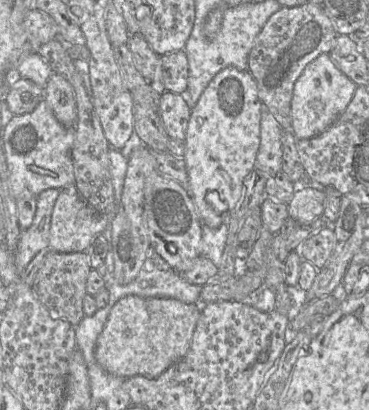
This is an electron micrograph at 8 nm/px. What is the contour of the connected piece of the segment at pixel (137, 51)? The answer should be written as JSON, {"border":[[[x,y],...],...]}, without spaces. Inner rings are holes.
{"border":[[[141,34],[130,35],[127,46],[132,53],[137,70],[151,86],[163,91],[161,56],[153,51]]]}

